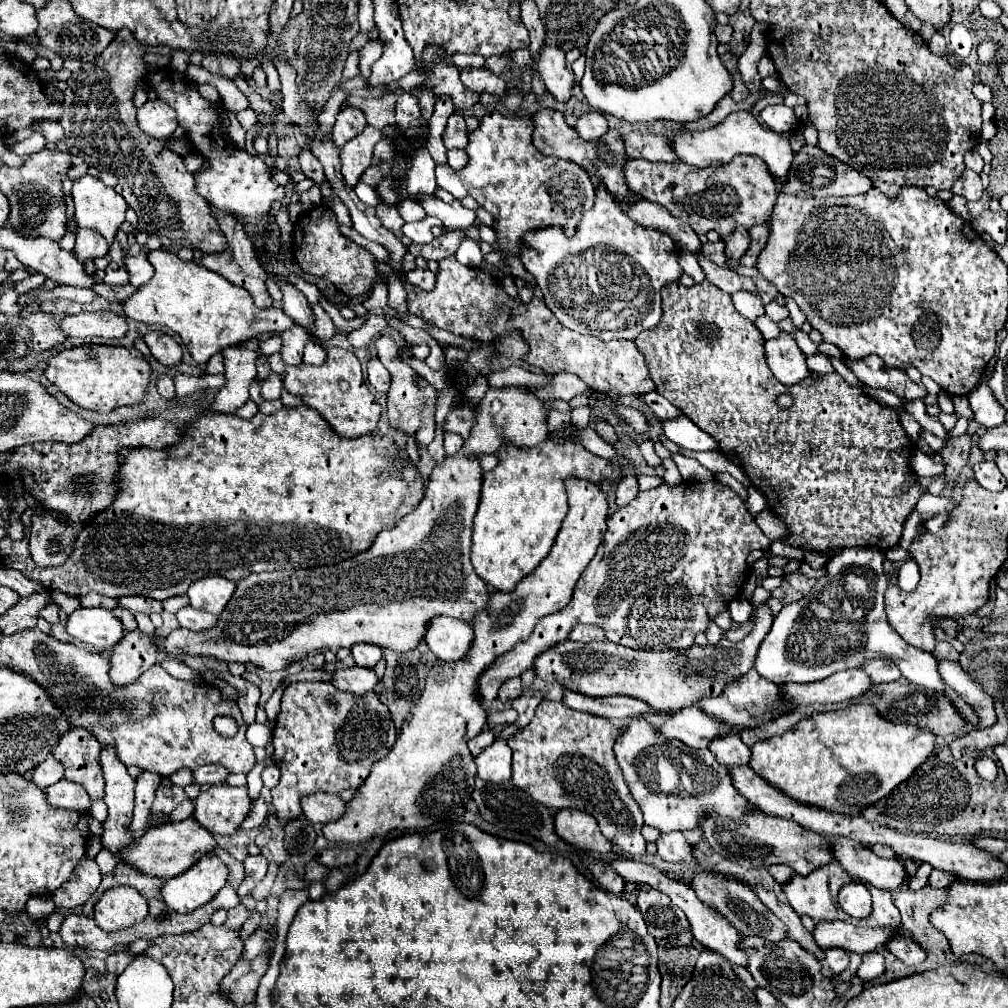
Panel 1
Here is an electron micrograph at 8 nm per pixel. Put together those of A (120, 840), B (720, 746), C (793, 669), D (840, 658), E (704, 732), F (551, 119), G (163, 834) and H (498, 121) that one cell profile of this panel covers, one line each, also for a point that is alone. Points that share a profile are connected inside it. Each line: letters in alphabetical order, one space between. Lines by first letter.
A
B
C D
E
F
G
H

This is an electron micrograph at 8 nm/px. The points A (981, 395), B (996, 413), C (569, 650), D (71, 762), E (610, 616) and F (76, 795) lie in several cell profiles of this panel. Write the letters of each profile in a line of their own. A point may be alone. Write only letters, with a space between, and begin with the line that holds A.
A B
C
D
E
F

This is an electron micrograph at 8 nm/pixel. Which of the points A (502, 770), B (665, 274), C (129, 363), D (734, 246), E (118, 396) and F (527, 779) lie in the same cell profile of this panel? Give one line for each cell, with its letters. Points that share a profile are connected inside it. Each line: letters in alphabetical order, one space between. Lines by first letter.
A
B
C E
D
F

